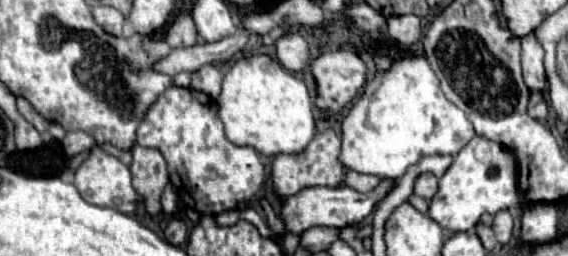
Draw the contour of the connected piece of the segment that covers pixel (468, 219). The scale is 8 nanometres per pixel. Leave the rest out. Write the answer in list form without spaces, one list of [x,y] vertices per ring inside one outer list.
[[[475,137],[467,147],[459,151],[447,173],[439,179],[439,193],[431,199],[429,217],[441,227],[459,233],[477,225],[483,213],[495,215],[501,209],[509,209],[519,203],[517,160],[513,153],[485,137]]]

